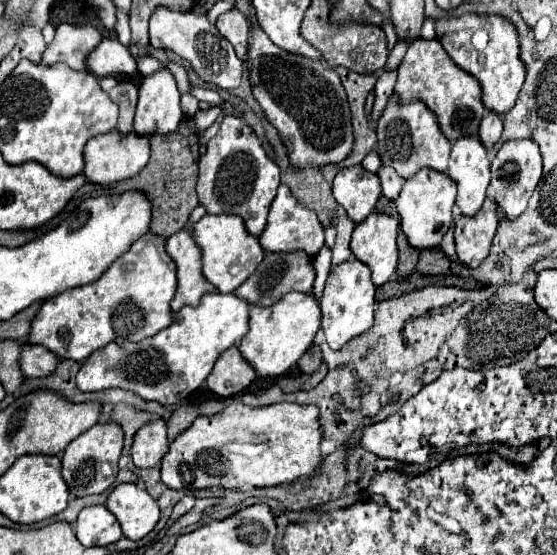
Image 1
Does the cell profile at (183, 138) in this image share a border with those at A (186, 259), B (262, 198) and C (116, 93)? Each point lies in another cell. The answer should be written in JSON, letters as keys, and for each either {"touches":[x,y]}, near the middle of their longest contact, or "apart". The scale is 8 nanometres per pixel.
{"A":{"touches":[176,231]},"B":{"touches":[197,180]},"C":"apart"}

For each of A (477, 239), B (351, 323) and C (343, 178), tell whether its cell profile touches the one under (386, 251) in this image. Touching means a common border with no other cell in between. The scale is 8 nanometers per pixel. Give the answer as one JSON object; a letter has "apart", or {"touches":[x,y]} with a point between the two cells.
{"A":"apart","B":{"touches":[368,268]},"C":{"touches":[366,217]}}

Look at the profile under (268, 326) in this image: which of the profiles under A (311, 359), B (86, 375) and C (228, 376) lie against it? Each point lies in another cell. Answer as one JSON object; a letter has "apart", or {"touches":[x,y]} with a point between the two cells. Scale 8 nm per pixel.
{"A":{"touches":[302,355]},"B":{"touches":[247,325]},"C":{"touches":[247,360]}}

